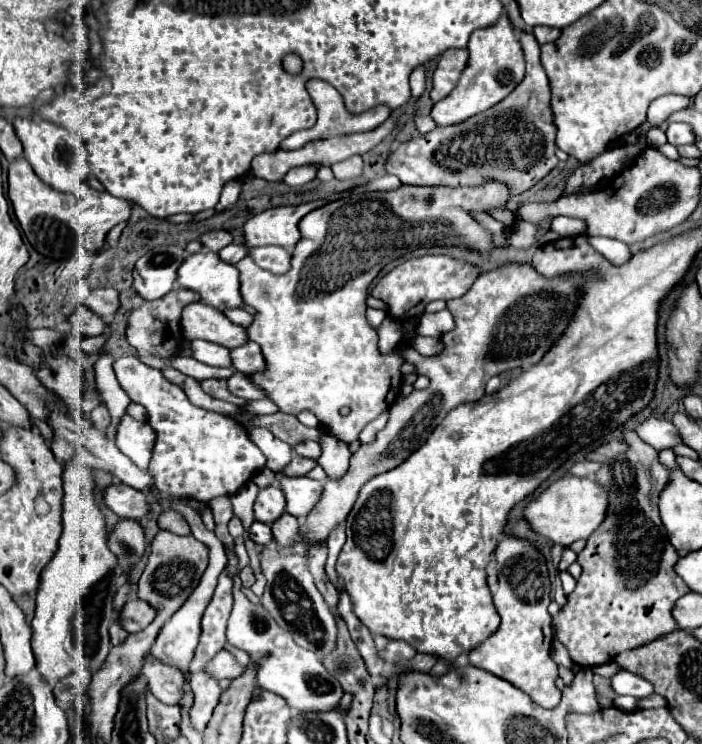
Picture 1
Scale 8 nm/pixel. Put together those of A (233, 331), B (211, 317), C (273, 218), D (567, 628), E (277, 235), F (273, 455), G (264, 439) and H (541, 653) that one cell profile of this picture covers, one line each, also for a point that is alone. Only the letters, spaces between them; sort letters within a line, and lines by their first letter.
A B
C E
D
F G
H

